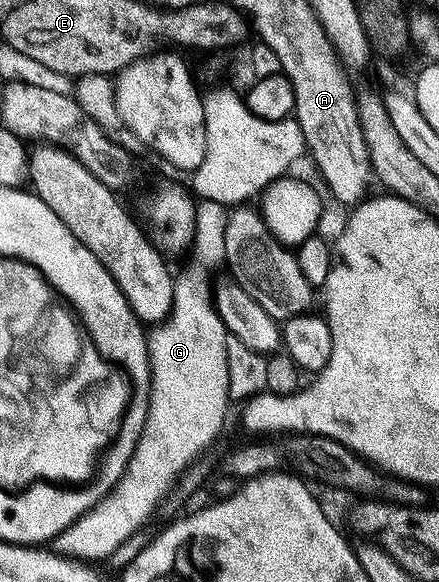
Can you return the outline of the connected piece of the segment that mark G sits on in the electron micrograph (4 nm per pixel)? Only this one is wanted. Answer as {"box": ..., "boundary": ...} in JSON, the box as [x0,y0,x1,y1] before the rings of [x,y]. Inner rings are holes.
{"box":[51,273,231,563],"boundary":[[[185,273],[176,278],[173,312],[148,334],[149,362],[151,363],[151,399],[147,423],[143,435],[135,447],[135,455],[117,486],[85,517],[80,517],[67,531],[51,542],[52,552],[62,557],[72,557],[86,563],[108,562],[164,506],[170,493],[174,492],[181,476],[202,460],[201,456],[217,441],[225,429],[225,416],[229,413],[231,400],[228,387],[228,343],[231,338],[224,321],[215,308],[215,289],[209,286],[205,273]]]}

